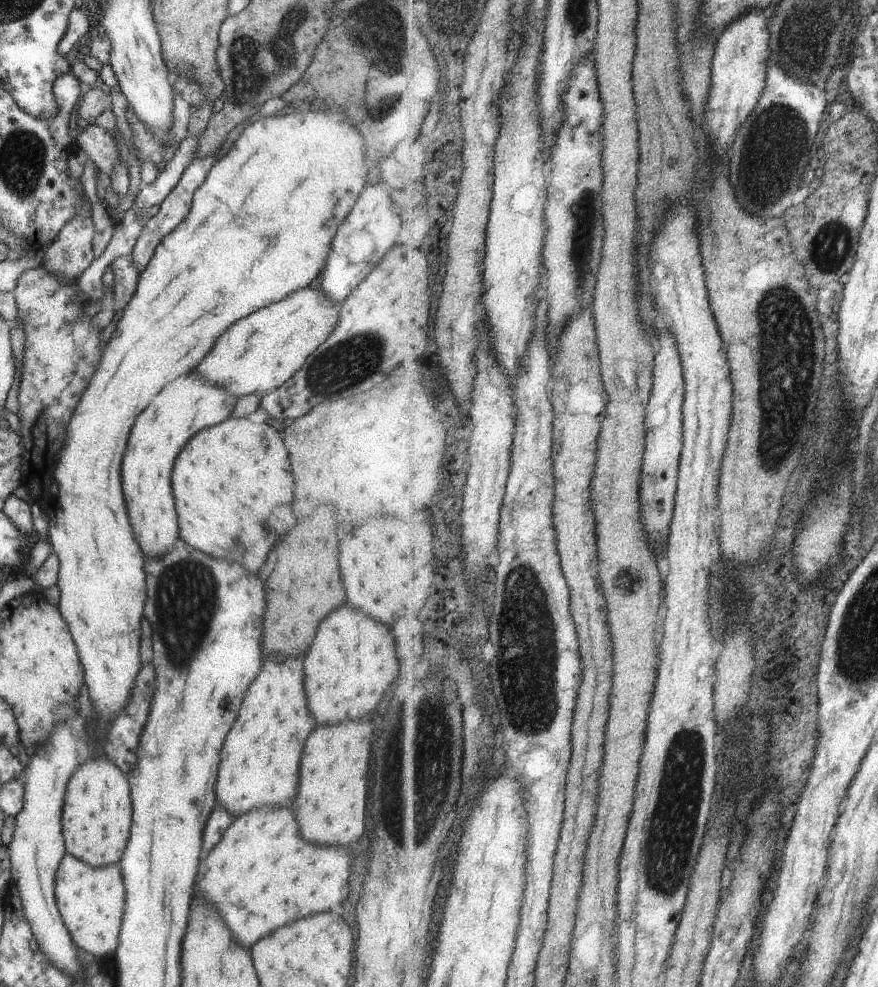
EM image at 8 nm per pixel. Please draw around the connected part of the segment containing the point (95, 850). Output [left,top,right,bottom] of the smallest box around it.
[61,756,131,867]

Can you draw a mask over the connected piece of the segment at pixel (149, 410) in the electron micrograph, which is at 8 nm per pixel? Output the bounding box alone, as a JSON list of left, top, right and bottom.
[121,372,237,557]

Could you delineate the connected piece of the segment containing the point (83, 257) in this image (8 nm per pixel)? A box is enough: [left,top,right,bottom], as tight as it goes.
[41,192,94,283]

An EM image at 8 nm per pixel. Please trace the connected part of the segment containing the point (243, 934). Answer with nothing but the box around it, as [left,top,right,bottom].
[195,805,349,946]

